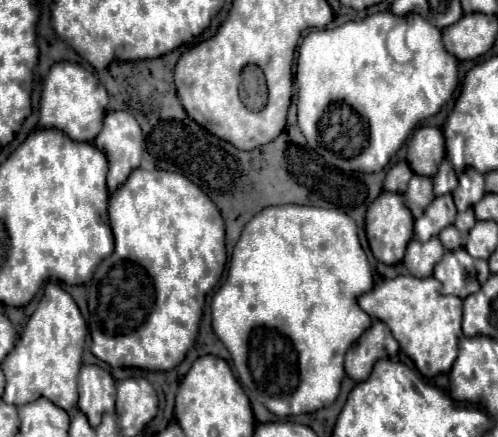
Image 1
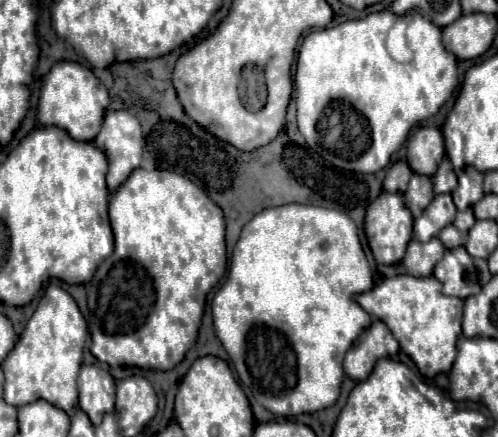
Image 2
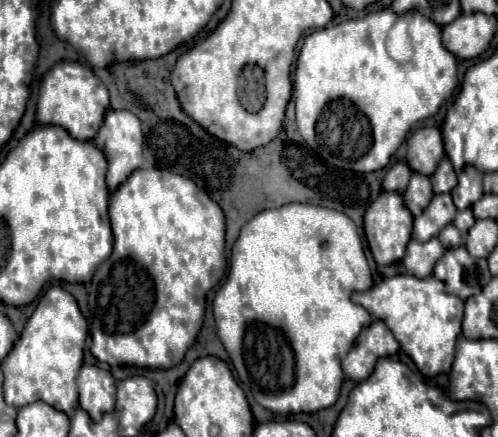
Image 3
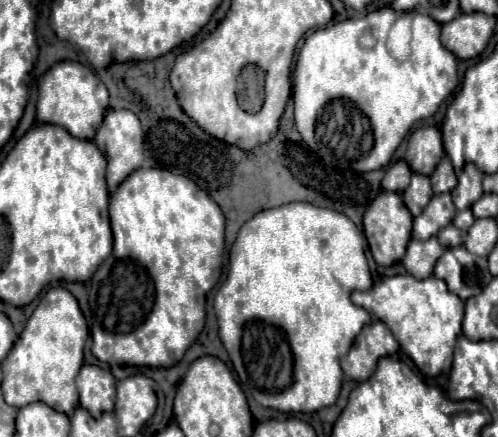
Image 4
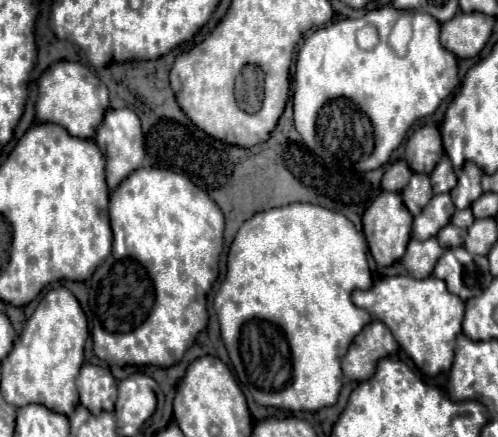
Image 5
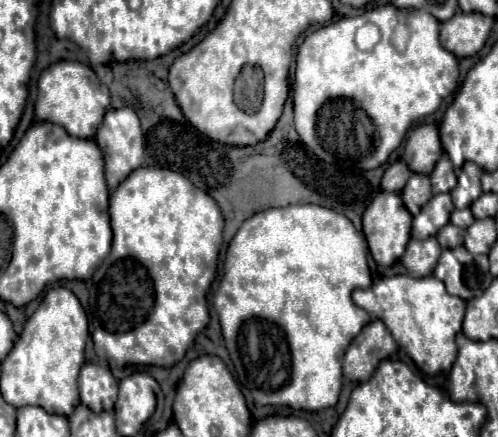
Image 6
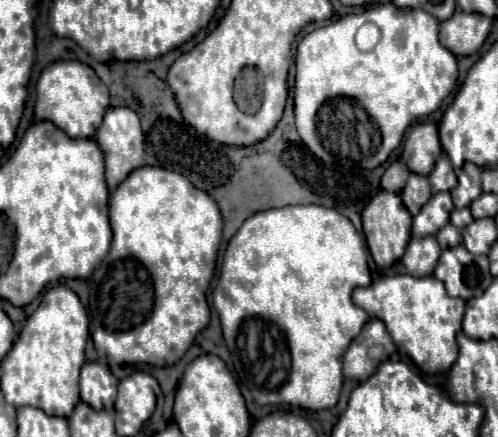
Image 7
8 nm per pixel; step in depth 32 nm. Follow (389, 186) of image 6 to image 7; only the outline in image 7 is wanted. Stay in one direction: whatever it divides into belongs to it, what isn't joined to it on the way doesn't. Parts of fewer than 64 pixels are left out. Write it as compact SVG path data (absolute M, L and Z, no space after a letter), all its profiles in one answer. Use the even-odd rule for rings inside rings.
M392 162L382 176L382 190L400 192L404 188L408 176L410 176L410 170L404 162Z

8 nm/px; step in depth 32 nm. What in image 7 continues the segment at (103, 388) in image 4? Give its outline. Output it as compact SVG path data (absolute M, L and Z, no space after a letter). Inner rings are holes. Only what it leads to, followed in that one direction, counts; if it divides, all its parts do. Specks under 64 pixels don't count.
M86 362L80 370L80 398L90 404L94 410L110 410L116 400L118 378L110 372L108 366L98 362Z

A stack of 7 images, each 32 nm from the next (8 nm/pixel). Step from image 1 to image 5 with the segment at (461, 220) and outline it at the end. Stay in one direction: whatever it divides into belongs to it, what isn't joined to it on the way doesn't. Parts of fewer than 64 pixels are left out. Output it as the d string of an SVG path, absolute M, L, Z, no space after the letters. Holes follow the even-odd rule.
M470 208L456 210L454 216L452 216L452 224L458 226L458 228L468 228L472 222L474 222L474 216L472 216L472 210Z

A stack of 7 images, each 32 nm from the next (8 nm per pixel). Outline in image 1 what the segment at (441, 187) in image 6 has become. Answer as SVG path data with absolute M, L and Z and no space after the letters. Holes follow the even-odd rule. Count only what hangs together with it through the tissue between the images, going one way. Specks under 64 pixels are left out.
M448 158L442 160L442 164L440 164L436 176L432 178L432 182L434 182L434 194L436 196L448 194L448 192L452 192L458 186L458 177Z

